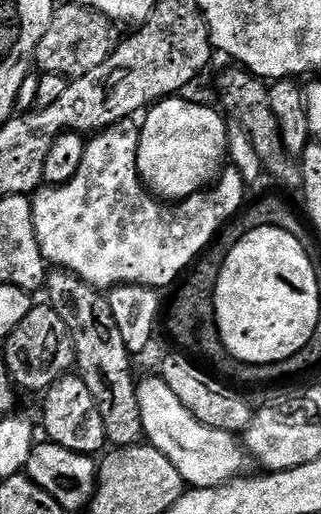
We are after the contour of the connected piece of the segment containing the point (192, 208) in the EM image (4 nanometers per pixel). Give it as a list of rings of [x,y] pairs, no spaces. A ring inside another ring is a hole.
[[[128,119],[112,129],[96,133],[87,141],[85,159],[81,159],[77,175],[65,185],[40,188],[31,202],[37,243],[44,259],[60,270],[76,273],[82,281],[100,291],[136,283],[150,285],[156,291],[163,291],[166,285],[174,286],[216,240],[225,223],[230,222],[245,205],[243,196],[249,185],[234,167],[224,168],[214,187],[208,187],[183,201],[164,203],[156,199],[139,177],[138,150],[139,131],[134,120]]]

